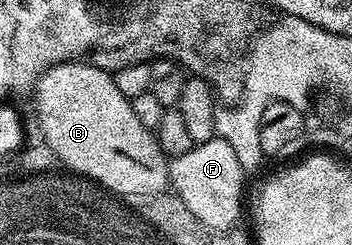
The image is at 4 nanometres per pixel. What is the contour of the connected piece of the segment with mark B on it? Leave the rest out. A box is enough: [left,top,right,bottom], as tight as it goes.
[33,61,169,194]

